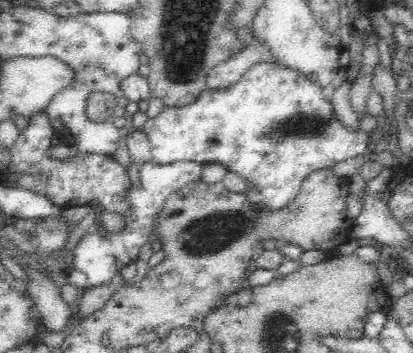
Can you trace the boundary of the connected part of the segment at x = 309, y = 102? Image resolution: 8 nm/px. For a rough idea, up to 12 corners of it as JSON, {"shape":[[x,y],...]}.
{"shape":[[261,61],[141,128],[152,161],[219,164],[283,209],[369,153],[323,87]]}

